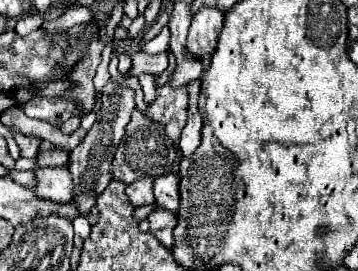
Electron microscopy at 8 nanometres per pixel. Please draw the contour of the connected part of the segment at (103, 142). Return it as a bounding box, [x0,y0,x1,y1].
[67,81,135,215]

